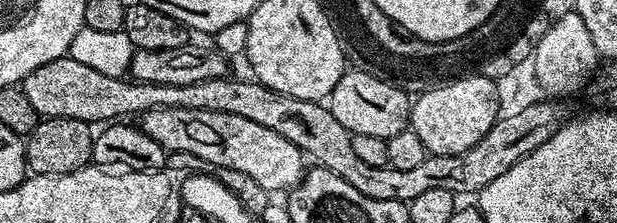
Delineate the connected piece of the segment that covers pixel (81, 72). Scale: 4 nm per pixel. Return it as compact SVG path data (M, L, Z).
M67 54L32 70L32 74L24 77L20 87L24 98L32 102L32 110L36 110L39 117L76 118L91 126L114 122L119 118L138 118L143 112L157 108L187 108L212 110L220 114L240 114L240 118L248 118L251 122L260 122L260 126L268 126L268 130L276 130L276 134L288 138L288 142L297 146L311 161L344 178L348 186L356 186L360 194L376 198L380 202L408 202L428 190L477 194L488 186L488 182L496 182L496 178L500 178L504 170L512 170L516 162L532 154L532 150L544 146L544 142L548 142L548 138L552 138L552 134L559 132L572 118L572 112L564 105L553 104L549 98L543 98L526 107L519 115L503 121L498 119L492 130L488 130L488 134L484 134L484 138L480 138L480 142L476 142L476 146L472 146L472 150L464 154L428 154L424 162L420 162L413 170L396 170L389 164L368 166L368 162L362 161L352 146L350 132L344 130L344 126L340 126L336 118L332 118L325 103L292 98L258 83L253 78L233 80L232 76L227 74L220 78L212 78L208 82L192 82L192 86L145 84L139 80L100 74L100 70L92 70L92 66L84 66L84 62L76 62L76 58Z

